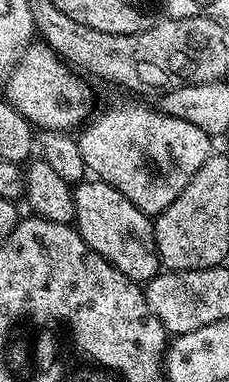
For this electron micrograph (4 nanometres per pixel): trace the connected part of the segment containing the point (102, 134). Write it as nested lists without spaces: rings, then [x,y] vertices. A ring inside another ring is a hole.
[[[119,102],[112,110],[98,114],[77,134],[84,167],[149,216],[169,208],[213,152],[212,135],[201,132],[197,124],[185,124],[185,120],[177,120],[157,108],[150,110],[139,102]]]

